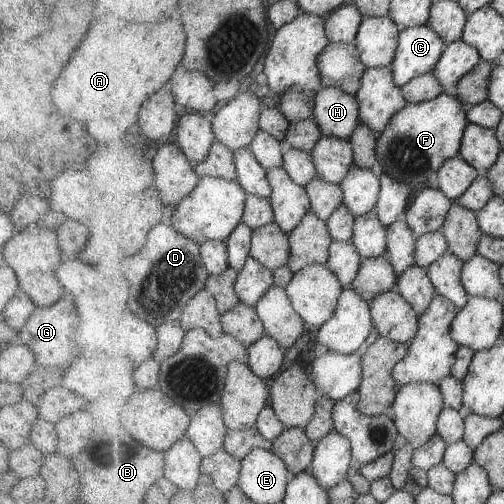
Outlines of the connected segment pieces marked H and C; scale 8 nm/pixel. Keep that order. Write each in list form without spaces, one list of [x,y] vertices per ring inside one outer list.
[[[322,86],[313,96],[314,119],[325,136],[350,140],[361,124],[361,106],[357,96],[339,86]]]
[[[429,24],[404,28],[401,31],[400,47],[397,49],[396,59],[391,64],[396,83],[402,87],[415,77],[435,71],[446,47],[447,43],[444,41],[444,38],[439,36],[437,31]]]

